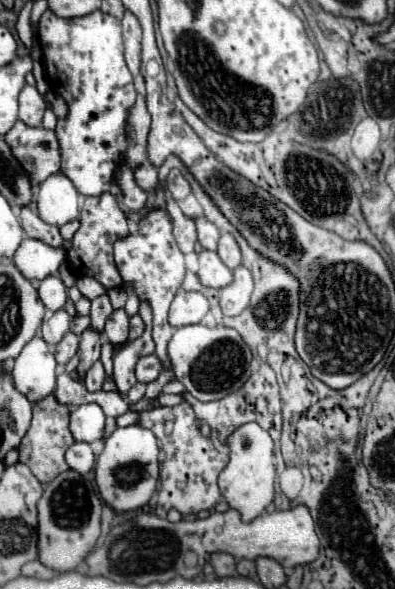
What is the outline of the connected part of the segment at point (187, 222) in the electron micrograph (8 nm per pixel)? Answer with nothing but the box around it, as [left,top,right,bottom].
[167,197,197,253]

